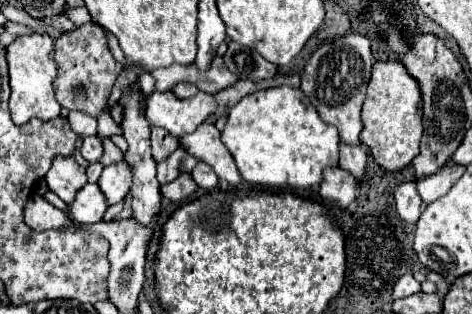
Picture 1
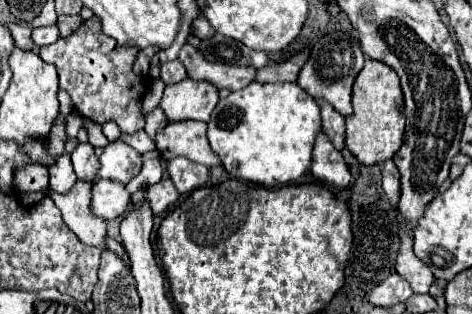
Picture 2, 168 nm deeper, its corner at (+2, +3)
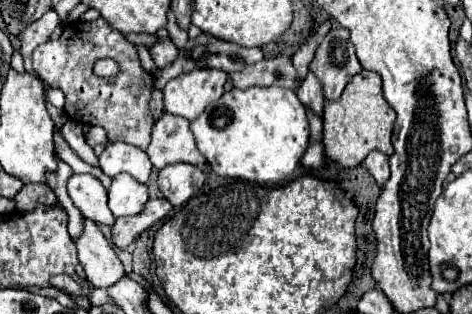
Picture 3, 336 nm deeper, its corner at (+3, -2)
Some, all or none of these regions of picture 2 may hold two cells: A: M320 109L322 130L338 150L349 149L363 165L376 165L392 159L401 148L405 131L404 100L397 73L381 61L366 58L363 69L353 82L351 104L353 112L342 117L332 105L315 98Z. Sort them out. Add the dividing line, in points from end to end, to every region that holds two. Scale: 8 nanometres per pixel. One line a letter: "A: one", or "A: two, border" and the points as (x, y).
A: two, border (344, 117), (344, 132), (345, 147)

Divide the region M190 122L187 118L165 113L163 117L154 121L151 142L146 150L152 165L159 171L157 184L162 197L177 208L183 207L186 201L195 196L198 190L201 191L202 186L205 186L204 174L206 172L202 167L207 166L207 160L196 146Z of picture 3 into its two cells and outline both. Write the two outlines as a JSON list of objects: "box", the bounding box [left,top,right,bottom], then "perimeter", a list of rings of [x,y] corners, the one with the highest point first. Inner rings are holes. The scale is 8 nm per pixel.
[{"box":[146,113,207,171],"perimeter":[[[167,113],[154,121],[146,154],[158,171],[169,164],[207,166],[206,158],[196,146],[190,122],[187,118]]]},{"box":[158,163,204,208],"perimeter":[[[179,163],[169,164],[160,169],[158,186],[162,197],[169,200],[173,207],[181,208],[196,192],[203,189],[204,174],[202,166]]]}]

